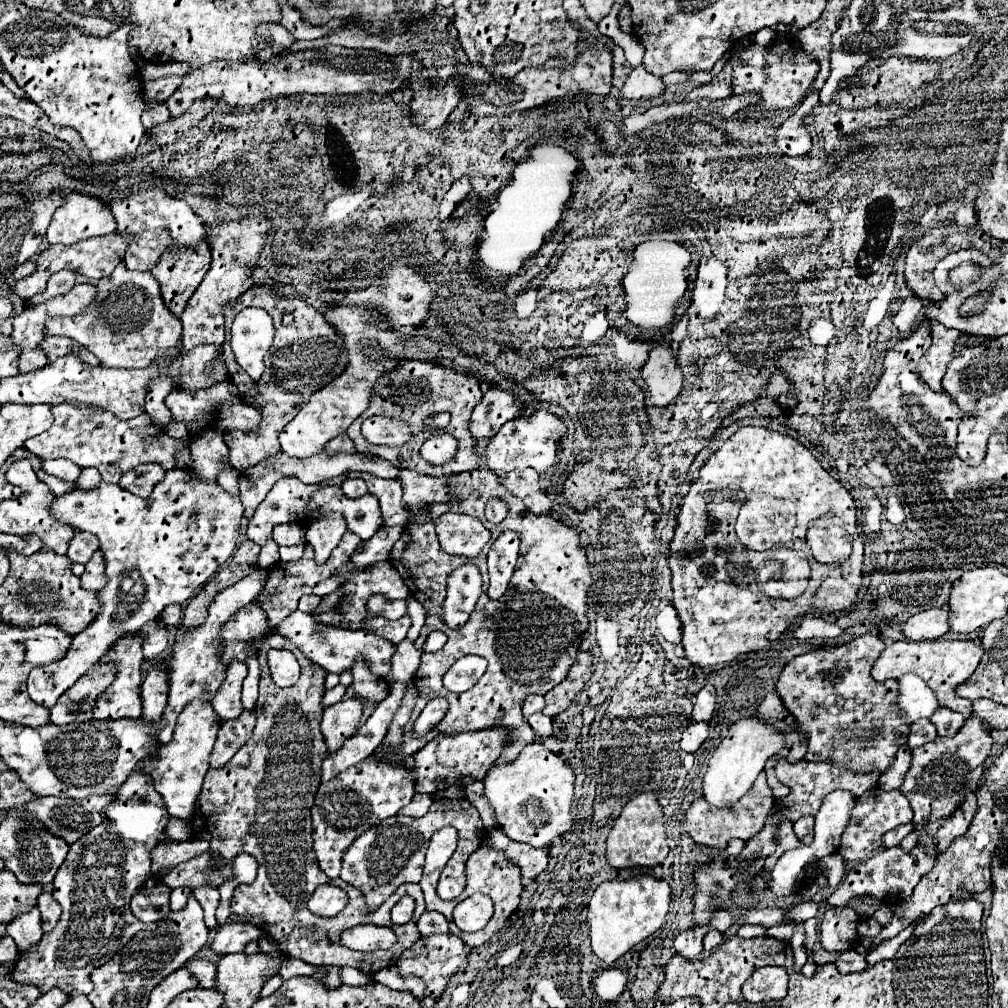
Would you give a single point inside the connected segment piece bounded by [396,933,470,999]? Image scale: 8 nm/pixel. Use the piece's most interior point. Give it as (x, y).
(433, 959)

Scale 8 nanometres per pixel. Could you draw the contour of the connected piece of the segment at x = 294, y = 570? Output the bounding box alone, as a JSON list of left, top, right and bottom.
[258,531,362,629]

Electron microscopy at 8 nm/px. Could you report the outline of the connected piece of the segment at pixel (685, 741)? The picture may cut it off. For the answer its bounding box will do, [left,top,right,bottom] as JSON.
[680,723,708,753]

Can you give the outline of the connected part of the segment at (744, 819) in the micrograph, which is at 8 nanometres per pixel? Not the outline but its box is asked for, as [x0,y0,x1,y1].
[686,771,774,847]

